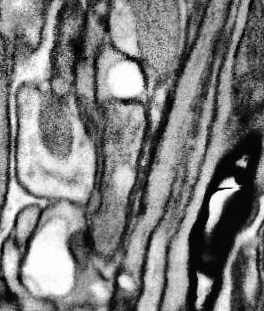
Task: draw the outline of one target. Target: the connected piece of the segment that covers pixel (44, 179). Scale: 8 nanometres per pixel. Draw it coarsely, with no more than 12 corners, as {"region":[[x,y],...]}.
{"region":[[17,91],[17,181],[87,205],[97,147],[75,97]]}

